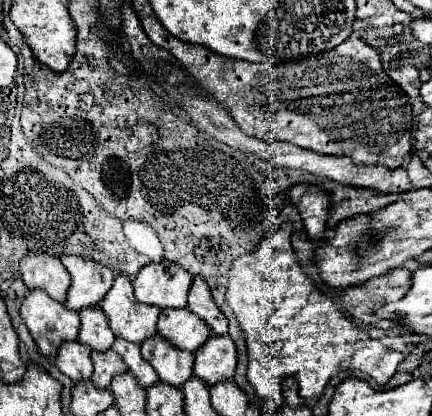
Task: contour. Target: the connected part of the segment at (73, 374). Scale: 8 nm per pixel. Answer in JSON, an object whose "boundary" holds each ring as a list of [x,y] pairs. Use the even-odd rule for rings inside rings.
{"boundary":[[[78,340],[64,342],[58,348],[56,366],[62,374],[70,376],[72,382],[90,380],[92,378],[92,362],[90,362],[90,348]]]}

